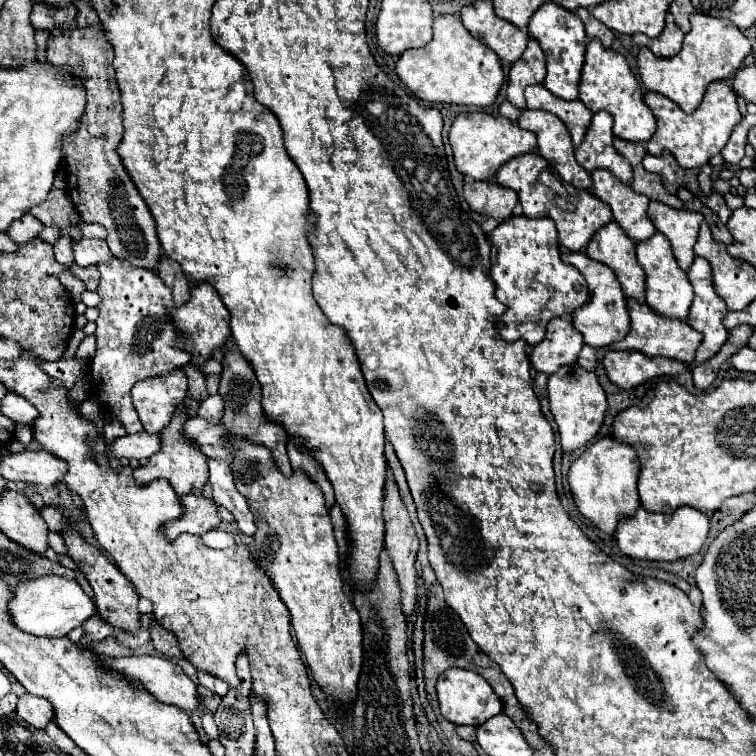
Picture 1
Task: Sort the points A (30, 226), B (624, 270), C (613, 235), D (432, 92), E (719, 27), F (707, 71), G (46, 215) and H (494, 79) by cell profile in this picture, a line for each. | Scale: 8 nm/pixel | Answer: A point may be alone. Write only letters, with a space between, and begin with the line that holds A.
A
B C
D H
E F
G

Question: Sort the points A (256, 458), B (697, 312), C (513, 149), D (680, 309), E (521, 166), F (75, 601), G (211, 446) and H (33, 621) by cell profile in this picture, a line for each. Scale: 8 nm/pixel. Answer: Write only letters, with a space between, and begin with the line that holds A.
A G
B
C
D
E
F H

